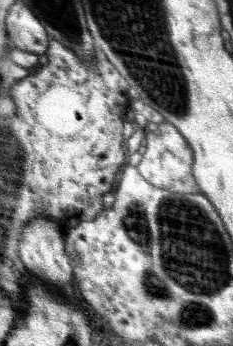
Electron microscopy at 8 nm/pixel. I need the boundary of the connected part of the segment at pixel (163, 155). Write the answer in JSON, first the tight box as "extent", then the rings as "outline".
{"extent":[136,121,199,194],"outline":[[[147,121],[144,127],[145,153],[136,166],[141,176],[153,186],[181,194],[199,193],[199,186],[192,175],[193,151],[183,135],[170,122],[155,123]]]}

